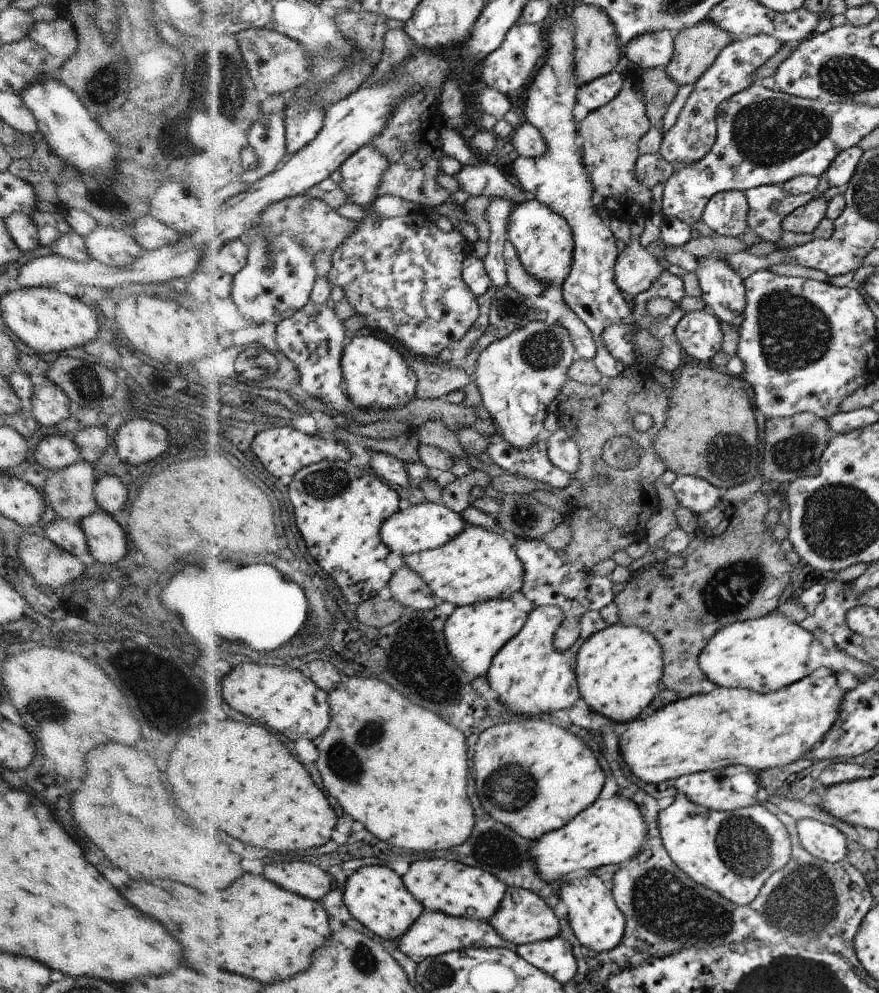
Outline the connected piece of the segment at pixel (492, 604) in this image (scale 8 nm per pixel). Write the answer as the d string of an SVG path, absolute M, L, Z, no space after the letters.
M512 598L456 607L445 626L449 653L456 658L456 664L472 678L485 676L494 656L523 629L529 616L529 613L518 614Z

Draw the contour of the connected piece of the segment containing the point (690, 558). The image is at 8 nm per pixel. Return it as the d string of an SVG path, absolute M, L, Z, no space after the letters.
M763 488L760 491L757 491L752 498L745 501L744 504L733 509L733 514L721 522L715 529L705 529L705 532L699 528L691 536L692 539L689 542L689 545L682 551L681 556L686 560L686 564L682 568L671 568L667 566L656 566L652 567L649 571L639 574L633 574L629 578L624 586L624 590L620 593L613 596L613 601L617 604L619 608L619 622L628 625L628 626L637 626L641 627L646 631L650 631L655 635L656 638L660 639L660 642L664 643L664 687L668 690L673 690L676 694L679 695L680 699L685 699L686 697L697 695L702 693L702 680L706 678L706 675L703 673L702 668L699 666L699 657L701 656L705 646L712 640L712 637L722 628L726 628L728 625L731 625L734 622L744 621L746 619L755 619L758 617L766 616L766 614L771 613L776 606L778 606L778 598L780 594L786 590L788 582L790 582L790 574L794 570L794 565L790 564L786 560L786 553L780 550L781 542L774 540L772 538L772 532L766 528L764 524L764 518L768 514L768 503L770 502L771 492L767 488Z

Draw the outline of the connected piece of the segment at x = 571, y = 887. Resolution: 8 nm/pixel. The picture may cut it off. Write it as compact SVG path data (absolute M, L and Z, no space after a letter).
M592 872L576 874L559 887L560 900L567 906L567 921L578 941L594 952L608 952L623 942L627 919L616 906L610 886Z

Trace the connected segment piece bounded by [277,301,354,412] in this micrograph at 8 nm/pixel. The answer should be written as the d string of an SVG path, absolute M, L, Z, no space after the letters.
M310 301L294 318L279 324L277 333L284 354L288 354L288 358L298 364L298 370L302 372L302 384L306 386L309 395L322 400L328 410L344 412L354 408L347 391L340 388L340 384L345 382L342 354L347 348L346 338L349 334L333 304L316 304Z

